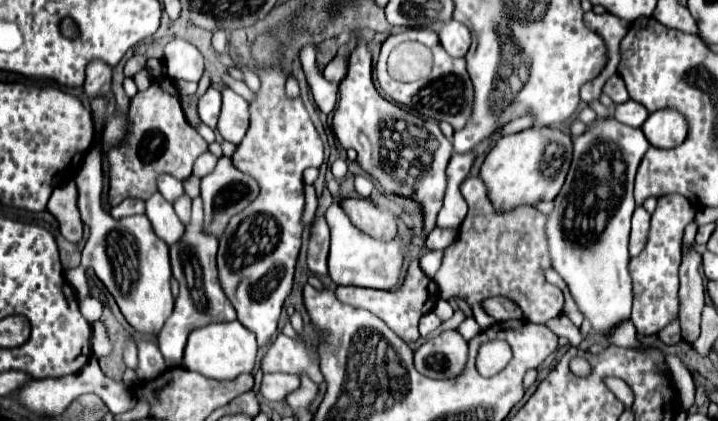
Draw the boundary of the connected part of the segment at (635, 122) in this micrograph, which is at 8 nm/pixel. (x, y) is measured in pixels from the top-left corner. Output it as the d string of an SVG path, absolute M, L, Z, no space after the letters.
M626 101L626 103L616 105L614 119L624 125L630 125L630 127L642 127L642 123L648 119L648 111L644 105L640 105L636 101Z

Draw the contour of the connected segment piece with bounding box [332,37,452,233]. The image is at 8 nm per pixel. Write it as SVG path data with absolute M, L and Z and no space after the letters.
M360 37L356 43L356 49L350 55L350 65L348 65L348 75L340 83L340 101L334 111L334 121L332 121L334 133L340 141L342 147L356 149L358 153L358 163L360 167L372 175L388 193L412 197L424 207L424 227L426 233L430 233L436 227L436 215L442 207L442 199L446 193L446 165L452 157L452 143L442 135L438 123L434 121L422 121L414 117L412 113L400 109L396 103L384 99L372 81L372 51L368 43Z

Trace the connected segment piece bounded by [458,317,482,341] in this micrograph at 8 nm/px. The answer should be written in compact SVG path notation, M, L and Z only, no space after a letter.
M468 317L468 319L458 327L458 331L460 331L468 341L470 341L470 339L472 339L472 337L476 337L476 333L480 333L482 329L480 329L480 325L476 323L476 319L474 319L474 317Z

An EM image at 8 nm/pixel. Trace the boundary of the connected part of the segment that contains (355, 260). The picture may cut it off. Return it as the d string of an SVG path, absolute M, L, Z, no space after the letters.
M332 203L326 211L326 221L330 225L330 255L328 255L328 273L336 285L360 285L372 289L394 289L400 283L402 263L406 253L410 251L402 237L394 237L392 241L372 239L364 231L360 231L354 223L350 223L348 215L340 205Z

